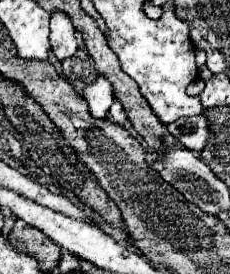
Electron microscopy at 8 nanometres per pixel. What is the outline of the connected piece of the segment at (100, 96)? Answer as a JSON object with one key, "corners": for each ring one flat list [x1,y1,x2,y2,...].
{"corners":[[98,74,94,82,88,84,88,88,82,90,82,98,88,102,90,106,90,112,96,116,96,118,106,118,108,114,108,108,114,100,114,94,112,94,112,86,110,82,104,78,104,74]]}

